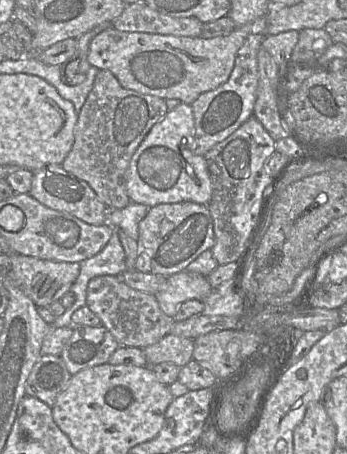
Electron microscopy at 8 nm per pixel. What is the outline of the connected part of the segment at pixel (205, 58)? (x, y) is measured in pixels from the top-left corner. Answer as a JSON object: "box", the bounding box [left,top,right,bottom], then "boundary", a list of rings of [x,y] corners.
{"box":[87,23,252,104],"boundary":[[[252,23],[235,28],[227,36],[214,38],[184,37],[141,32],[125,32],[107,28],[91,41],[87,60],[91,66],[100,70],[109,70],[125,89],[167,99],[177,99],[181,103],[191,104],[202,93],[211,91],[225,83],[233,70],[239,48],[251,34]]]}

